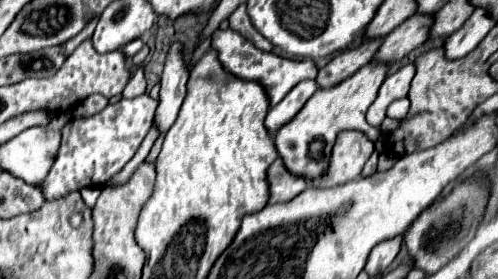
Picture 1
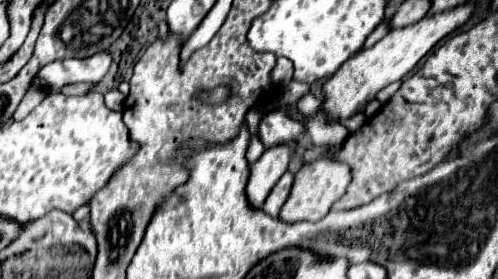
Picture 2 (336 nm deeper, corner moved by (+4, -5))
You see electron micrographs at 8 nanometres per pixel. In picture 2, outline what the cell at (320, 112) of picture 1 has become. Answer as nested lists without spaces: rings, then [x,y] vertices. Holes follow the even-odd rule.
[[[466,2],[462,6],[456,6],[456,8],[450,8],[450,10],[444,10],[444,12],[436,12],[432,16],[424,16],[416,24],[390,30],[372,48],[362,50],[360,54],[350,58],[324,84],[324,96],[326,96],[324,110],[326,110],[328,118],[332,122],[338,122],[338,120],[344,120],[344,118],[348,118],[348,116],[352,116],[356,112],[364,112],[366,104],[372,98],[376,98],[378,90],[382,90],[384,86],[388,86],[388,84],[392,84],[396,80],[402,80],[444,36],[448,36],[450,32],[454,32],[456,28],[466,24],[474,16],[474,10],[476,10],[476,4],[474,2]]]

